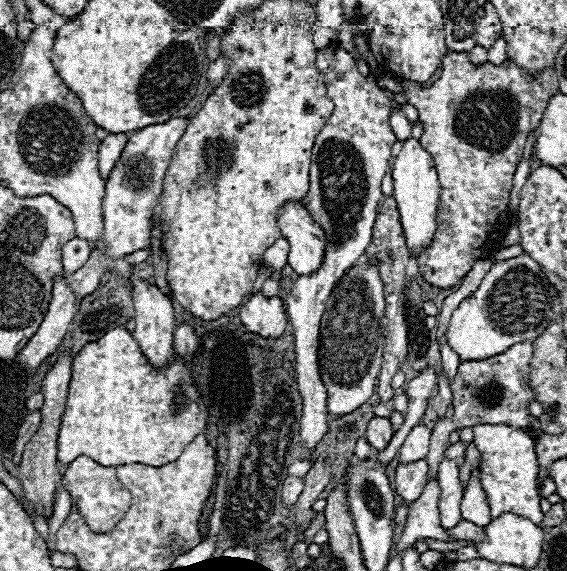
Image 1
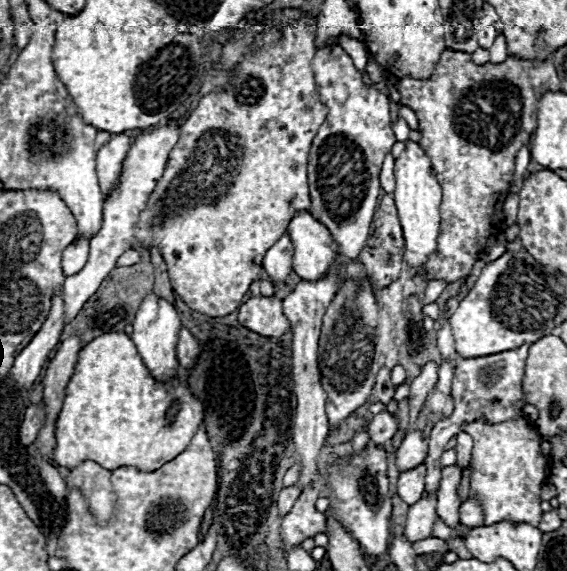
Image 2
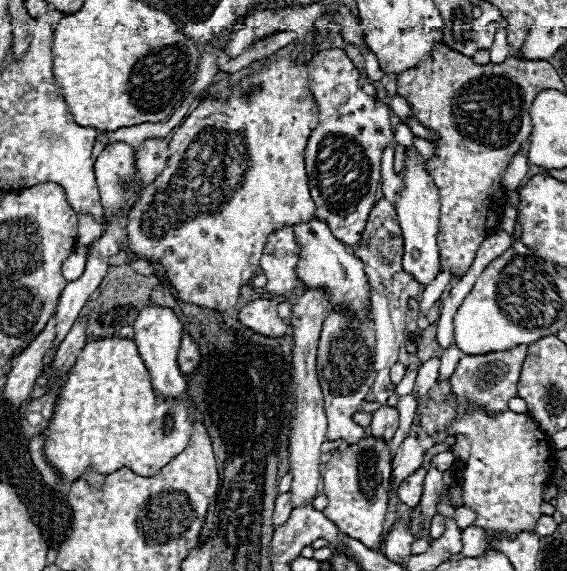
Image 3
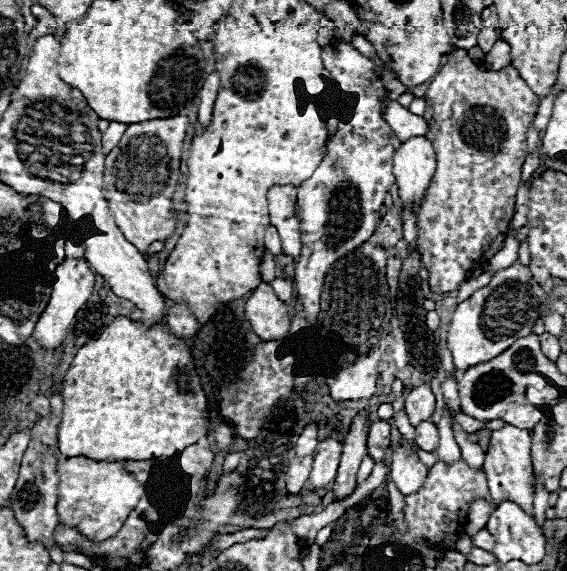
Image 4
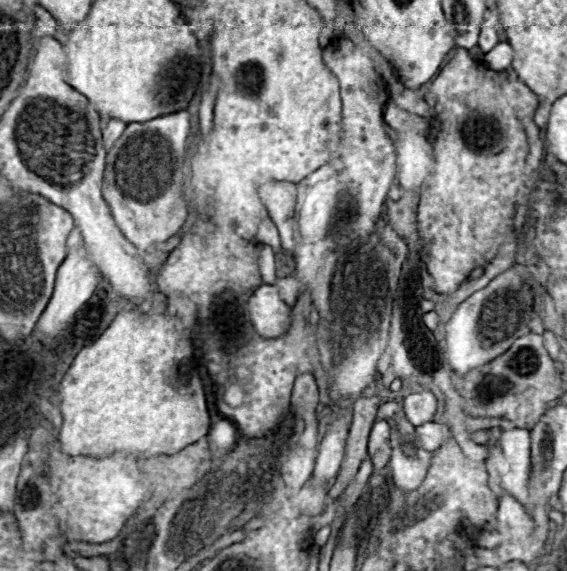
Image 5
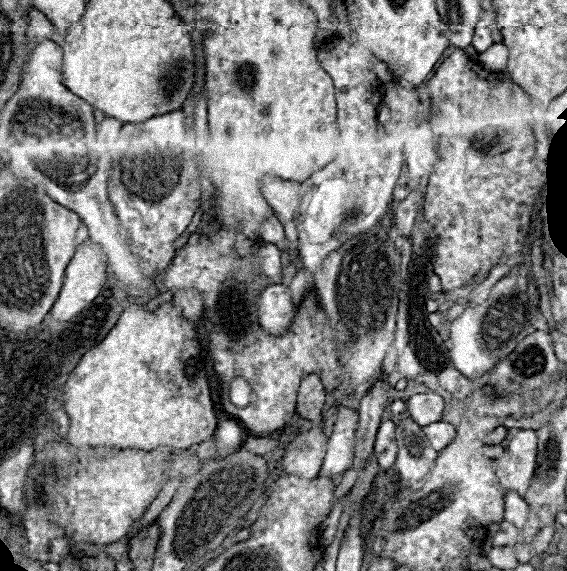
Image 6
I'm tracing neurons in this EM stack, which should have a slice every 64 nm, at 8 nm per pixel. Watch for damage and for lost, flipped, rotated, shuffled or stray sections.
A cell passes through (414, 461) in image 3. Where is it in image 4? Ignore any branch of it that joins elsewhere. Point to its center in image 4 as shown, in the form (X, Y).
(427, 434)

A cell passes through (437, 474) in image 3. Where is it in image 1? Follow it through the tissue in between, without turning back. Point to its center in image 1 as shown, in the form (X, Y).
(497, 391)

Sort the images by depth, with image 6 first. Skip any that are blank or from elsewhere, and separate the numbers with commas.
6, 5, 4, 1, 2, 3

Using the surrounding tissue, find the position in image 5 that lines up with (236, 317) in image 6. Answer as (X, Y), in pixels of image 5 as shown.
(230, 317)

